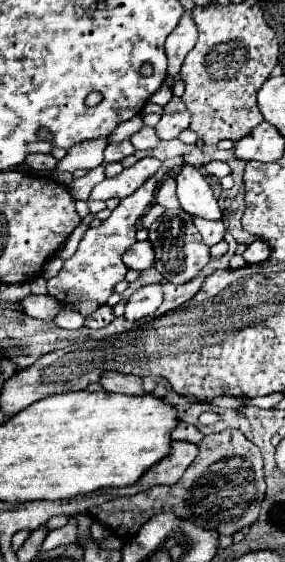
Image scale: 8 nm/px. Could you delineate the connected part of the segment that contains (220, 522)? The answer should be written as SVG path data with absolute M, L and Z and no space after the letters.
M228 428L206 436L198 444L198 450L200 454L174 486L156 486L130 498L114 498L112 502L88 510L90 516L96 518L98 514L100 522L134 522L134 532L138 530L136 526L142 526L146 520L162 512L172 512L182 520L206 530L216 530L218 534L234 534L256 522L266 492L260 448L240 430Z

